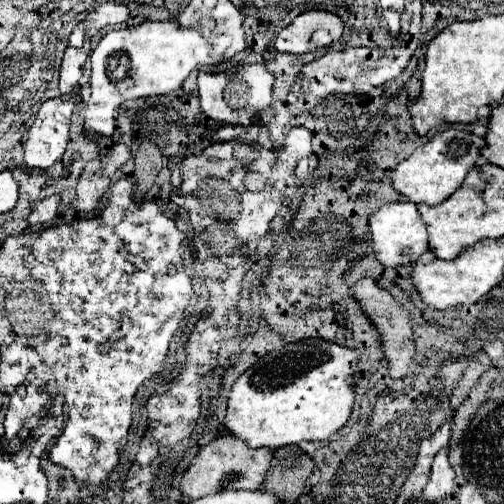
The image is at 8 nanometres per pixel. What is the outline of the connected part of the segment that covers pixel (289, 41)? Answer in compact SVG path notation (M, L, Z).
M305 11L277 35L275 49L279 49L281 53L315 51L315 45L311 43L311 35L319 29L327 31L335 43L341 37L343 21L329 11Z

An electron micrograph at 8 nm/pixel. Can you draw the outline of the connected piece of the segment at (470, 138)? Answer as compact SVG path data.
M445 129L437 133L429 143L419 147L409 159L399 163L399 167L393 171L391 183L401 195L405 195L409 201L417 205L419 203L439 205L457 191L467 171L471 171L477 165L483 147L485 147L483 137L459 129Z

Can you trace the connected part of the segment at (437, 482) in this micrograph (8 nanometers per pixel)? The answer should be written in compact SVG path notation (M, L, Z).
M443 449L435 455L431 475L429 475L429 483L421 495L421 501L425 501L425 503L441 501L447 493L453 491L453 485L455 485L455 473L449 465L447 449Z

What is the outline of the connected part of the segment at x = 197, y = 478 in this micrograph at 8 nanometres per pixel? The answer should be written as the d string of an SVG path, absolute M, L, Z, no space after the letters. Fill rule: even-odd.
M229 433L221 435L213 439L205 449L201 449L191 461L181 483L181 491L189 499L199 499L209 493L219 493L223 489L261 489L267 469L271 467L271 459L273 449L269 447L251 449L247 447L247 443L241 443L241 439L233 439L233 435Z

